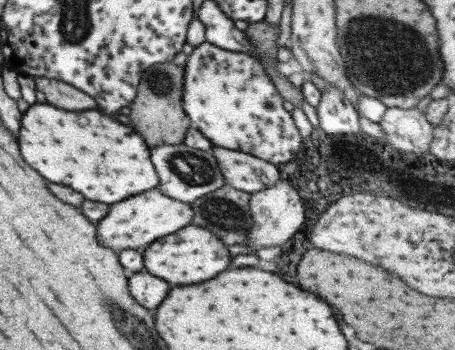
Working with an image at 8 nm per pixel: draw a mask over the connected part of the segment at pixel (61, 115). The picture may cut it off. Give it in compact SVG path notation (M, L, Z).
M33 104L23 114L19 146L23 160L41 176L69 186L93 202L115 204L159 184L145 140L133 128L95 110L65 112L51 104Z

